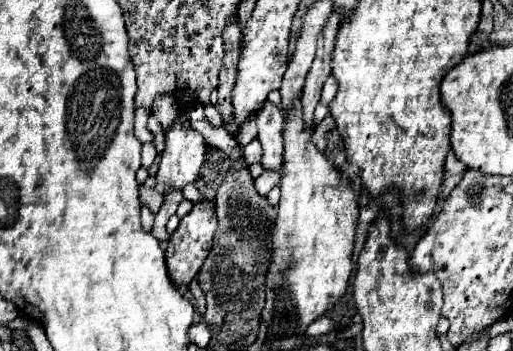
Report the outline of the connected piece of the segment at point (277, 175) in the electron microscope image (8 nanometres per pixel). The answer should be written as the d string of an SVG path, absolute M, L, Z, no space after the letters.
M281 169L277 171L263 171L257 179L255 179L255 187L261 195L267 195L275 185L279 185L281 179Z

